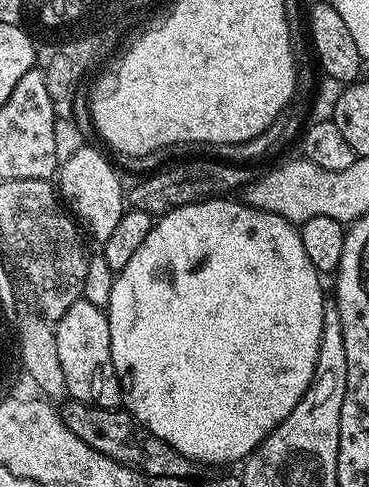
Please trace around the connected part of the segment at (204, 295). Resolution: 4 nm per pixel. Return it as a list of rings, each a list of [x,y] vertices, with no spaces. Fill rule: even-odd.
[[[210,198],[195,204],[179,206],[164,213],[154,223],[153,229],[135,250],[131,262],[116,273],[111,286],[111,302],[107,309],[111,330],[111,362],[121,384],[124,411],[131,413],[155,438],[163,438],[167,446],[179,450],[187,458],[202,466],[208,464],[233,464],[244,461],[275,429],[295,410],[299,398],[311,386],[315,362],[319,358],[319,342],[325,329],[325,292],[321,289],[322,273],[311,266],[307,250],[303,250],[300,231],[289,221],[270,212],[250,208],[244,202],[236,204],[233,198]]]

